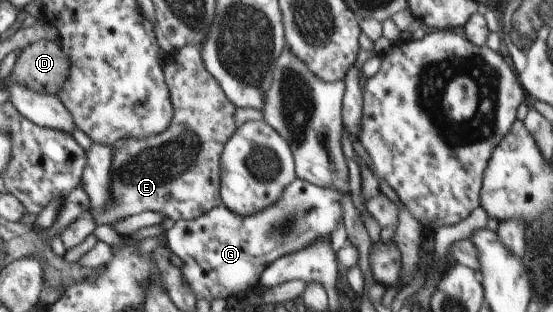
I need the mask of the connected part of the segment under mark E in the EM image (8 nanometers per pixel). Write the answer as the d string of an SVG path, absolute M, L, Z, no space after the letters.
M188 45L178 52L171 51L164 57L164 77L171 91L172 107L175 109L174 118L168 129L158 135L150 135L143 139L127 138L114 143L112 155L112 199L114 203L108 209L91 209L94 223L97 226L110 225L118 219L126 219L146 211L160 211L162 215L179 220L192 220L207 214L214 207L223 205L220 197L220 155L226 141L232 137L236 129L235 113L237 108L226 97L219 81L207 71L200 56L200 49Z

